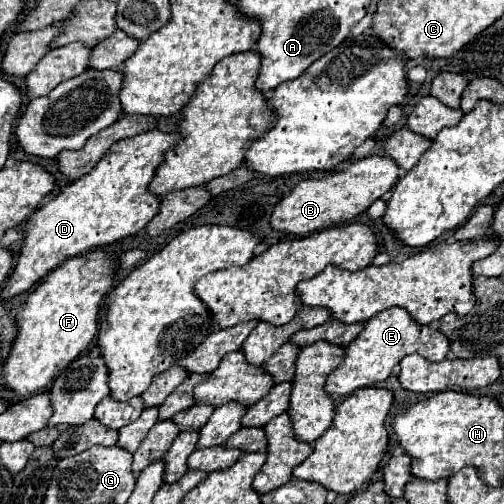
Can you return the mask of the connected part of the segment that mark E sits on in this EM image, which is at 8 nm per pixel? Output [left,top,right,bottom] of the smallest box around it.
[326,307,450,395]

